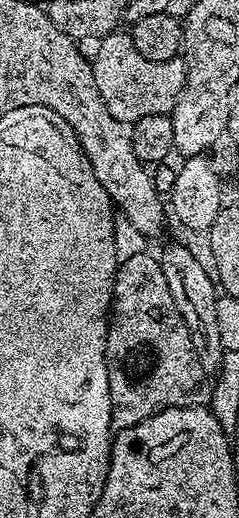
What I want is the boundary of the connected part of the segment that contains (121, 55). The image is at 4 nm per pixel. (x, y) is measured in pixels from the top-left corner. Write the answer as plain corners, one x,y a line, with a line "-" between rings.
117,34
104,37
96,45
97,53
93,56
91,87
104,115
110,121
118,120
122,126
128,126
134,124
139,118
172,113
184,80
182,61
174,58
167,62
152,64
146,60
140,60
137,53
122,37
121,40

